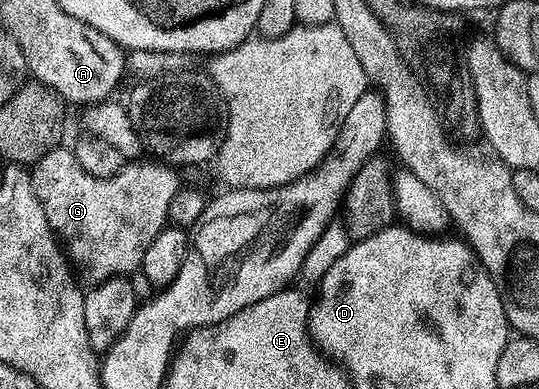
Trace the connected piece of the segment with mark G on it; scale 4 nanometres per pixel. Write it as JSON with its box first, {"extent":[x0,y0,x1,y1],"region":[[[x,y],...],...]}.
{"extent":[30,146,182,282],"region":[[[59,146],[50,149],[50,151],[34,164],[30,175],[32,185],[34,186],[34,194],[42,202],[42,210],[46,214],[46,218],[50,222],[53,232],[62,241],[63,247],[66,249],[66,255],[74,265],[75,271],[81,277],[84,276],[88,282],[99,282],[109,280],[111,276],[128,276],[135,273],[139,269],[142,258],[146,254],[146,246],[150,246],[150,242],[154,242],[154,234],[158,234],[169,223],[168,211],[170,210],[170,198],[174,198],[174,194],[182,187],[182,180],[176,177],[177,169],[163,162],[148,162],[152,164],[136,164],[140,162],[128,162],[121,168],[118,174],[114,174],[110,178],[94,178],[90,174],[86,174],[86,170],[82,170],[82,166],[76,164],[76,155],[71,147]]]}

